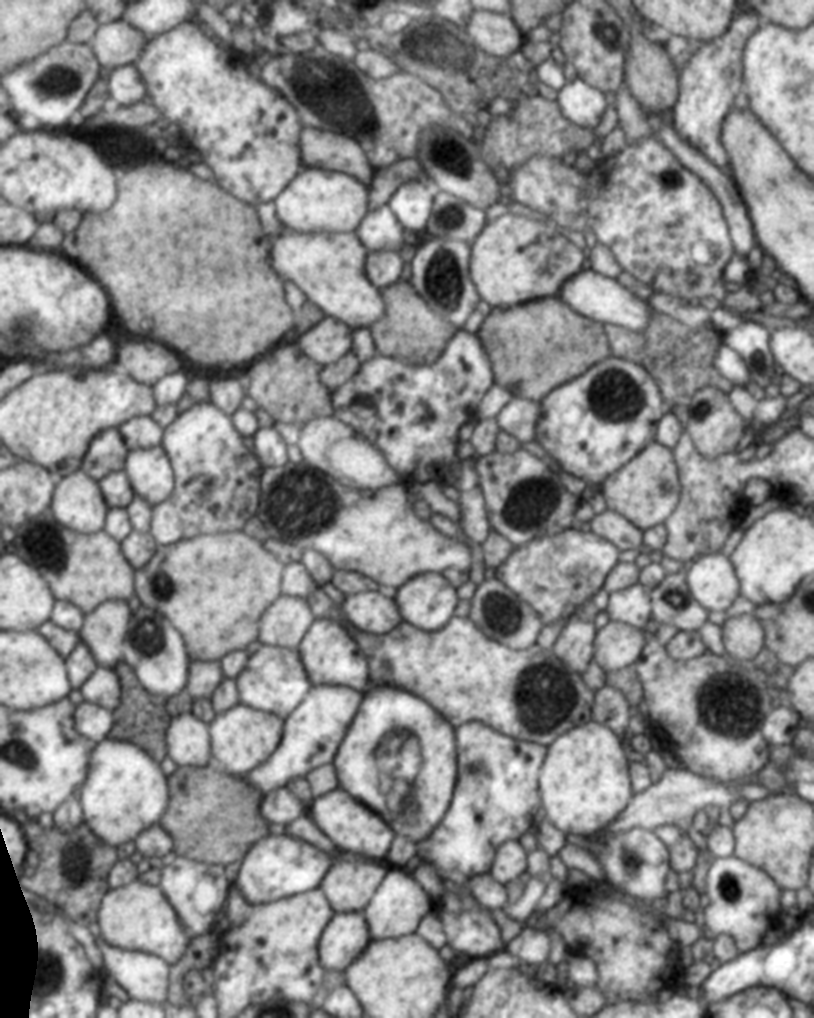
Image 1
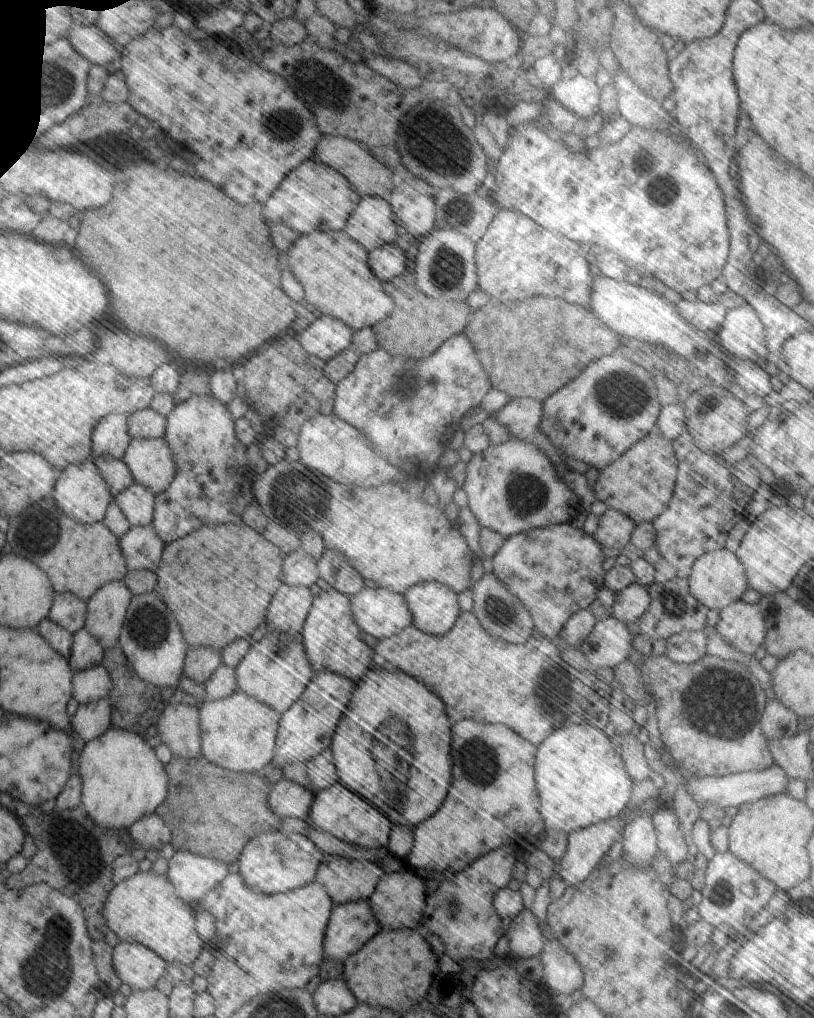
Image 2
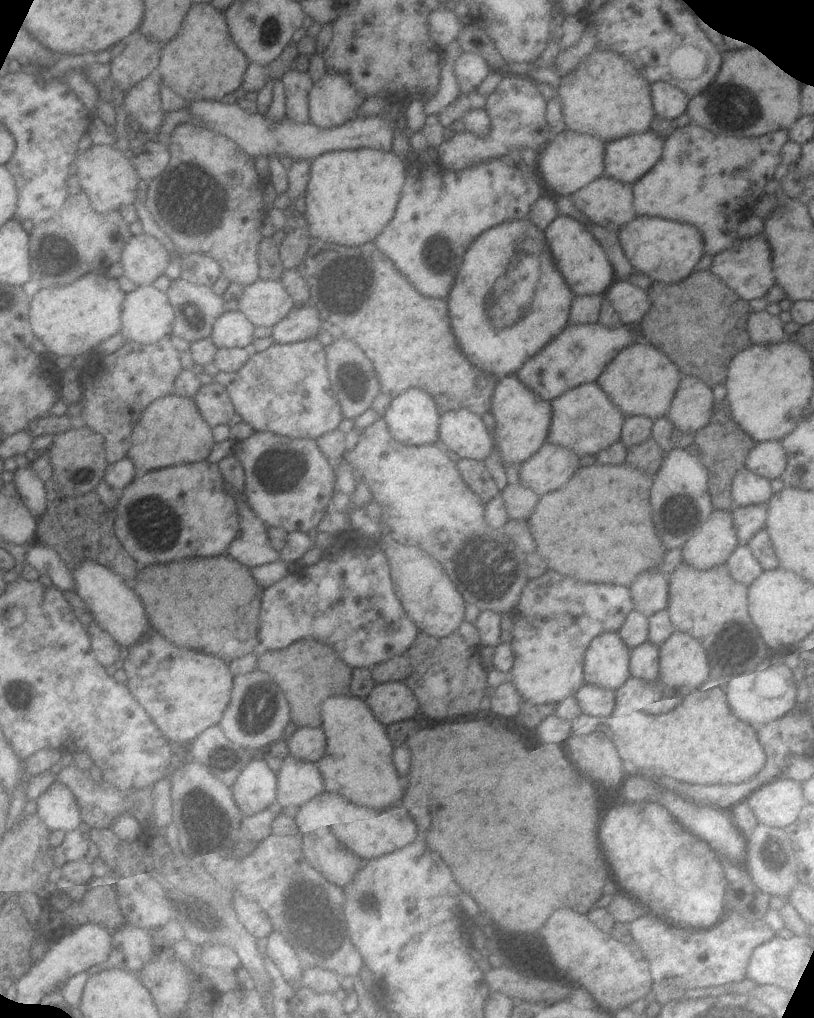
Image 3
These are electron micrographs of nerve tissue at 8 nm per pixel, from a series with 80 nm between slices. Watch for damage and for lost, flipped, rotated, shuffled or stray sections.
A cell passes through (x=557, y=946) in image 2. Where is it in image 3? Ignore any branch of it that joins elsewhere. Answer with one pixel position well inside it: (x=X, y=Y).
(x=444, y=27)

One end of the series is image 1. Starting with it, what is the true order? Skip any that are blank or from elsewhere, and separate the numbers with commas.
1, 3, 2

